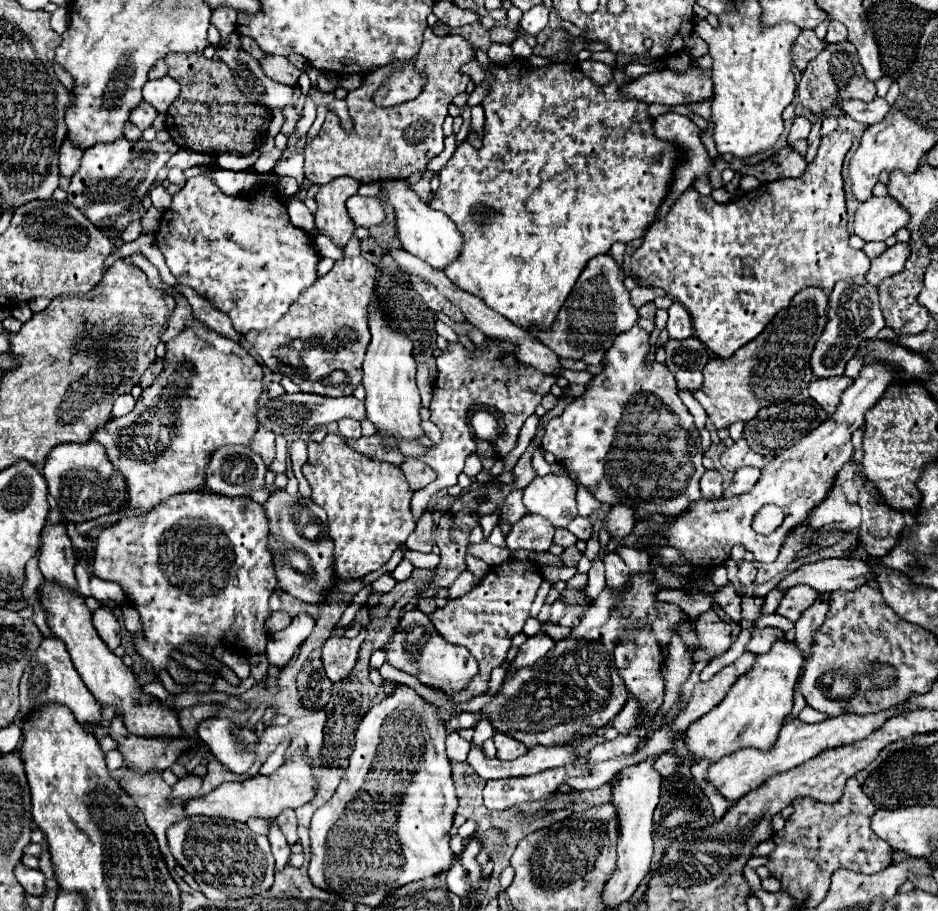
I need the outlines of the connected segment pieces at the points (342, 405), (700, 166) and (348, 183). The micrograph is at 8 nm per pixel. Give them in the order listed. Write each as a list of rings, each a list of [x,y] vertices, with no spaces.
[[[284,394],[280,398],[268,398],[264,404],[268,408],[266,418],[276,422],[282,428],[300,428],[300,430],[316,430],[322,424],[336,422],[342,418],[354,418],[354,420],[366,420],[366,408],[360,400],[354,396],[342,396],[342,398],[326,398],[326,396],[314,396],[314,394]]]
[[[674,112],[662,114],[662,116],[658,116],[658,118],[654,120],[654,134],[656,134],[658,138],[662,138],[662,140],[676,142],[676,144],[678,144],[678,152],[680,152],[680,156],[682,156],[682,160],[678,162],[676,174],[674,174],[672,190],[670,190],[668,198],[662,202],[662,206],[660,206],[660,210],[658,210],[658,218],[662,218],[662,216],[666,216],[670,204],[674,204],[674,200],[676,200],[686,188],[690,188],[698,178],[708,176],[708,174],[712,172],[714,164],[710,162],[710,158],[708,158],[708,154],[706,154],[706,148],[704,148],[702,142],[700,142],[700,130],[698,130],[698,126],[696,126],[690,118],[680,116],[680,114],[674,114]]]
[[[336,178],[320,186],[316,194],[316,202],[318,202],[318,212],[314,214],[316,228],[320,234],[328,236],[338,246],[346,246],[346,242],[354,234],[356,224],[352,222],[346,210],[346,200],[354,196],[358,188],[360,182],[354,178]]]

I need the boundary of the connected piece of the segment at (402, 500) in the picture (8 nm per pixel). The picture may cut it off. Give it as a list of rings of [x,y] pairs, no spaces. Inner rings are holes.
[[[326,434],[322,442],[308,440],[308,462],[302,466],[302,474],[312,488],[312,500],[328,514],[330,540],[334,542],[334,584],[378,570],[414,532],[416,522],[410,510],[414,492],[402,470],[358,454],[342,436]]]

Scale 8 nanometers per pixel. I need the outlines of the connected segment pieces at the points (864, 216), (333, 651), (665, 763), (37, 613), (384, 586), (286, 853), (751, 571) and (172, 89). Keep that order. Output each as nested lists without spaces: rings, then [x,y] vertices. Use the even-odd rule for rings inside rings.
[[[872,196],[862,202],[854,218],[854,234],[862,240],[886,240],[900,228],[906,228],[910,214],[892,196]]]
[[[360,632],[356,638],[330,636],[324,642],[324,646],[322,646],[322,666],[324,666],[326,676],[332,682],[340,682],[342,678],[346,678],[352,672],[362,640],[364,640],[364,634]]]
[[[666,754],[654,762],[654,770],[660,774],[660,778],[668,778],[678,770],[680,764],[682,764],[682,758],[678,754]]]
[[[34,600],[34,622],[36,622],[36,626],[40,628],[40,632],[42,632],[42,636],[52,636],[52,632],[50,632],[50,628],[48,628],[48,624],[46,624],[46,614],[44,614],[44,610],[42,610],[42,604],[38,602],[38,600]]]
[[[390,574],[380,576],[376,582],[372,582],[372,594],[386,594],[396,586],[396,580]]]
[[[270,822],[268,840],[272,844],[272,854],[276,858],[276,872],[280,872],[288,864],[288,860],[290,860],[290,846],[288,846],[286,838],[282,836],[280,828],[276,826],[276,822]]]
[[[740,562],[738,564],[738,580],[740,580],[740,584],[744,584],[744,586],[752,584],[756,574],[758,574],[758,570],[756,570],[756,566],[752,562]]]
[[[164,76],[158,80],[148,80],[142,92],[144,100],[150,102],[158,112],[166,112],[168,106],[178,98],[180,84],[172,76]]]

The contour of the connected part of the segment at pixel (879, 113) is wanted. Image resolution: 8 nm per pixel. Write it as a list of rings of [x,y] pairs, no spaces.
[[[876,96],[876,98],[870,100],[870,102],[862,102],[862,100],[840,100],[840,102],[838,102],[838,108],[840,108],[846,116],[850,116],[852,120],[862,122],[862,124],[866,124],[866,126],[872,126],[872,124],[876,124],[876,122],[882,122],[884,116],[886,116],[888,110],[890,110],[890,106],[886,104],[886,100],[880,98],[880,96]]]

